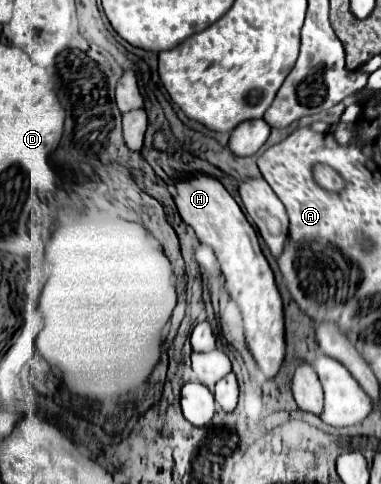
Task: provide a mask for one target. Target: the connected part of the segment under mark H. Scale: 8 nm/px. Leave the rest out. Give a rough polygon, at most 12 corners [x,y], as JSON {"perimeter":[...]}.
{"perimeter":[[214,176],[176,180],[178,214],[212,246],[268,378],[284,306],[254,228]]}

